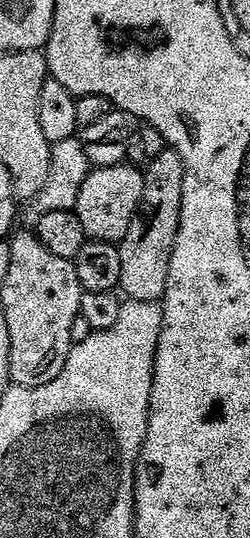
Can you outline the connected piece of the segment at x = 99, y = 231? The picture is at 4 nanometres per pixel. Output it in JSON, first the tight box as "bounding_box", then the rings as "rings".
{"bounding_box":[75,162,144,245],"rings":[[[128,162],[110,168],[93,168],[79,190],[75,209],[79,222],[83,222],[86,237],[120,245],[127,230],[133,225],[133,219],[141,210],[144,185],[144,171]]]}

